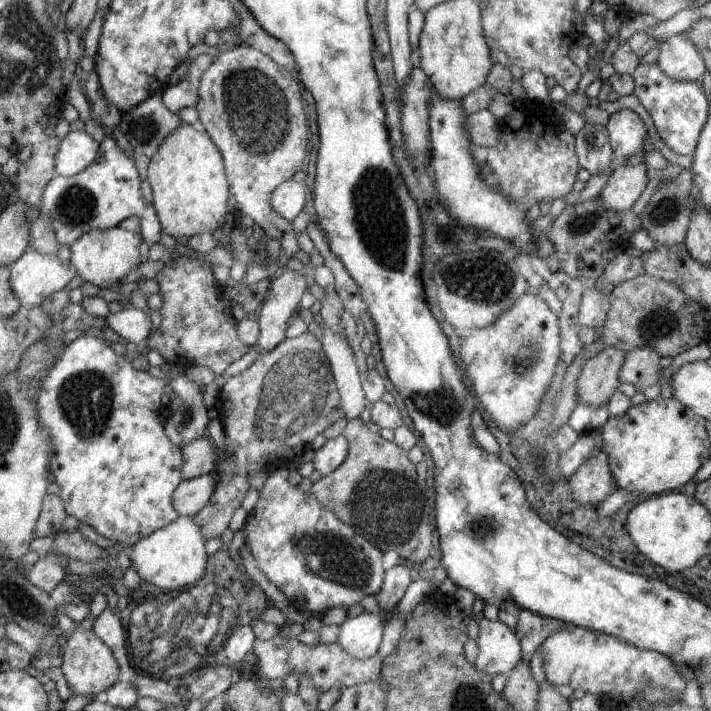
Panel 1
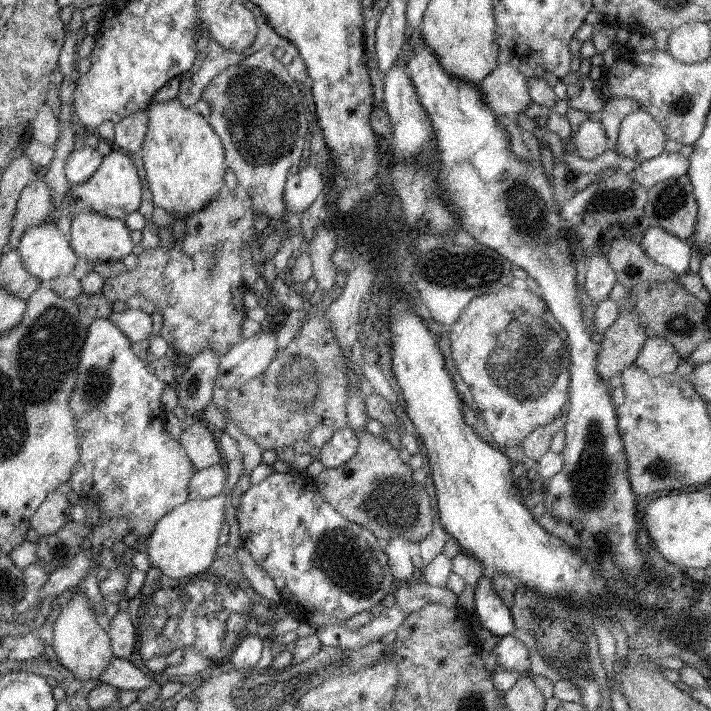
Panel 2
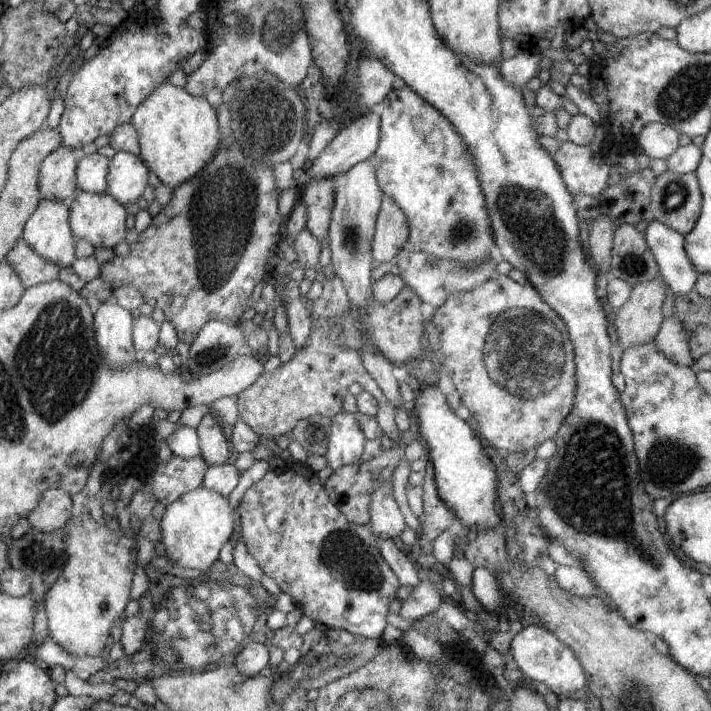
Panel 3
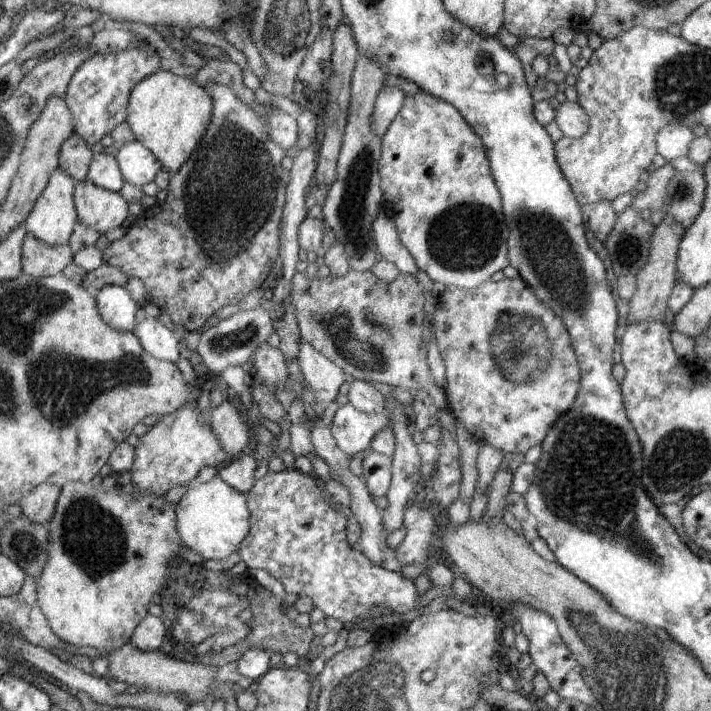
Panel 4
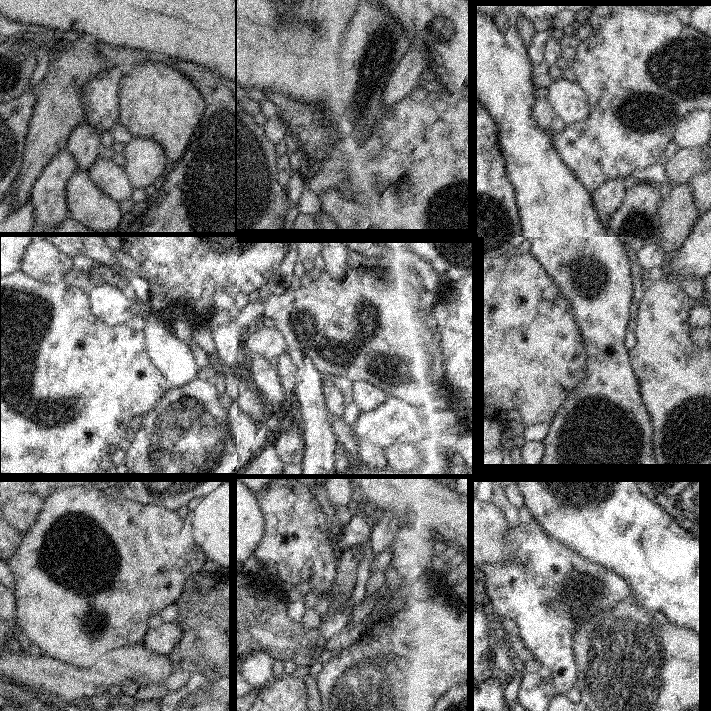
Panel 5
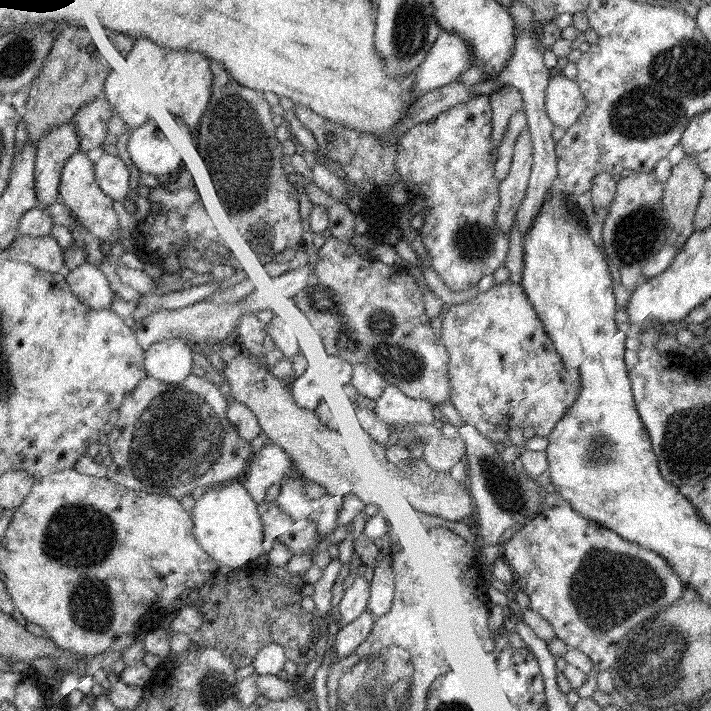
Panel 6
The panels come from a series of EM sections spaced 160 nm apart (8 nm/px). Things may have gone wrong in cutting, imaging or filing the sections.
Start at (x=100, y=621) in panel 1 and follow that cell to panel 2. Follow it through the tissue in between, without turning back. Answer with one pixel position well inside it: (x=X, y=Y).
(x=124, y=634)

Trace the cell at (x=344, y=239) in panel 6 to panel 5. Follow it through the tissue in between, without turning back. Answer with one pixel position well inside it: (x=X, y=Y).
(x=335, y=251)

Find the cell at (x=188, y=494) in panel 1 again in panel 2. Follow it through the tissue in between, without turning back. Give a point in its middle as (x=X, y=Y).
(x=208, y=483)

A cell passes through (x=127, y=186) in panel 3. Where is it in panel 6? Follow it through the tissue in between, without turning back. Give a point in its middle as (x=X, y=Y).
(x=157, y=149)

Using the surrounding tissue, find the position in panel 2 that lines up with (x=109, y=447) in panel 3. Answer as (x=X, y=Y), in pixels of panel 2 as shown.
(x=109, y=447)

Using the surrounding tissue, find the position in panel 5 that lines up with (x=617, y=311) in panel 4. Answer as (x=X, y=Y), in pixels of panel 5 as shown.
(x=630, y=287)

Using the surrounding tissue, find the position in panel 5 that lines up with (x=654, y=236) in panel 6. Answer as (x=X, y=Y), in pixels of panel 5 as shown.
(x=662, y=226)

